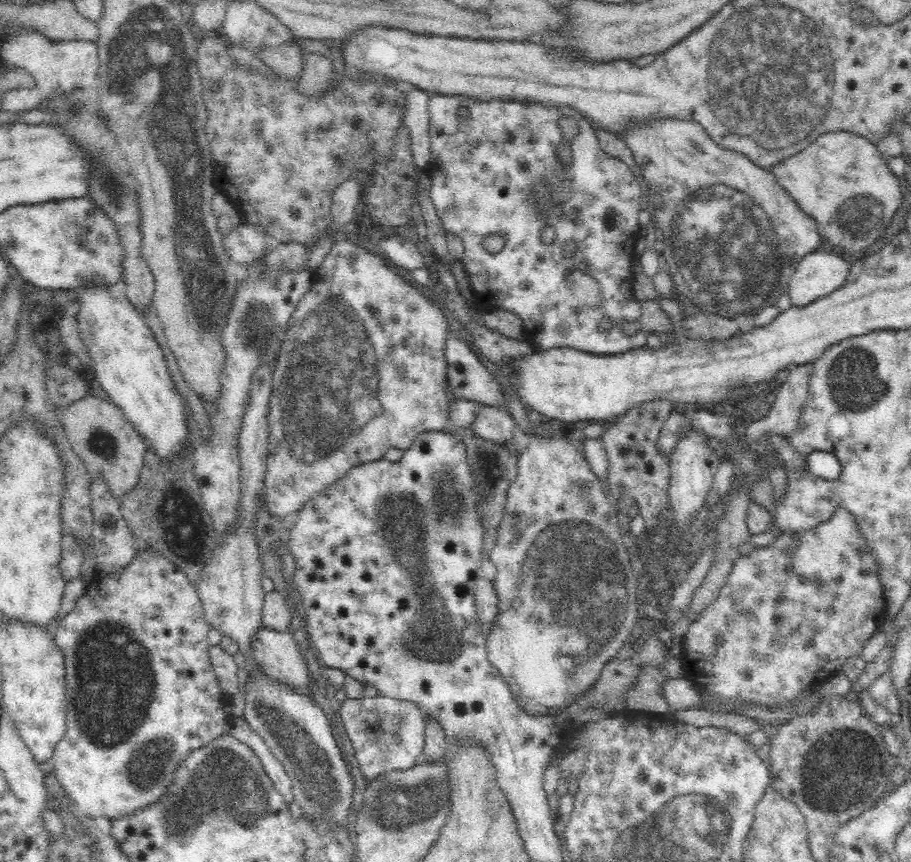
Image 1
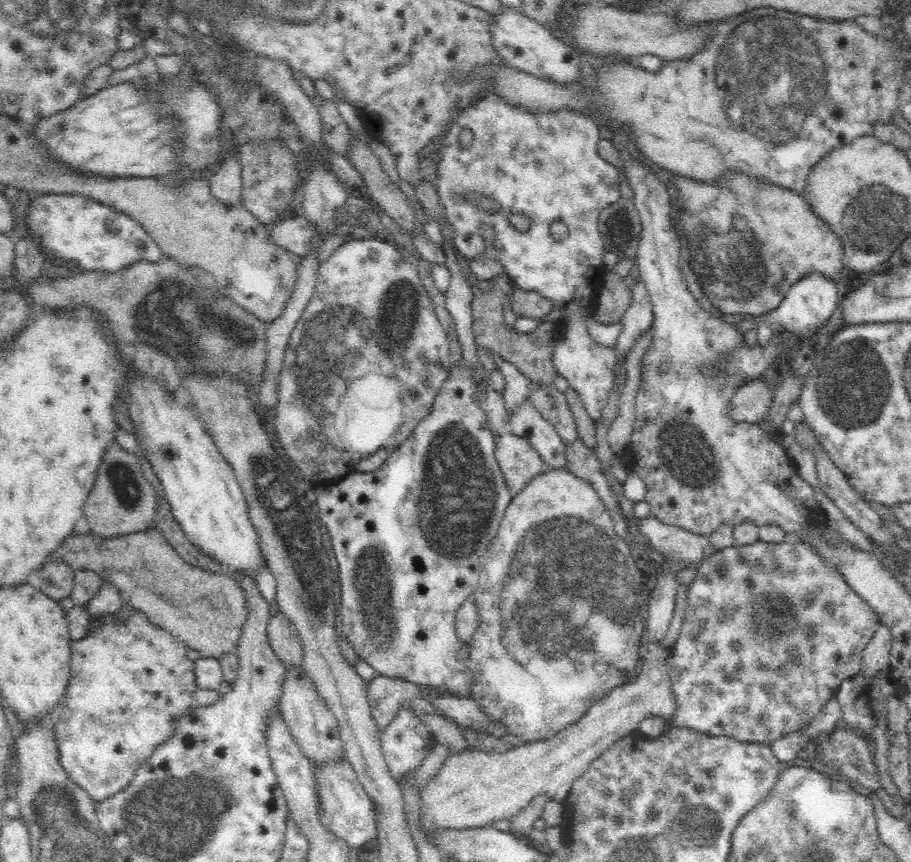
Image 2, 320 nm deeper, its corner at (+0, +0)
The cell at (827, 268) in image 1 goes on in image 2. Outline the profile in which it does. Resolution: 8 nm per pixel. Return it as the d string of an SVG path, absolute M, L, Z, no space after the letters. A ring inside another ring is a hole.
M818 270L800 277L794 284L790 285L790 288L787 289L786 294L777 306L773 314L777 323L793 330L806 330L806 328L814 328L822 320L830 318L838 304L836 283L834 278L828 277L828 275L818 272Z

